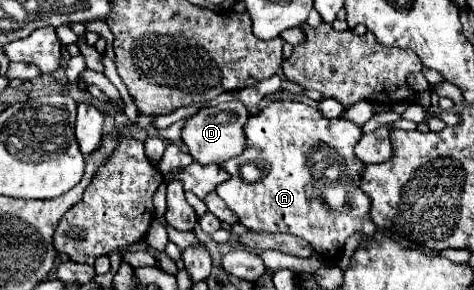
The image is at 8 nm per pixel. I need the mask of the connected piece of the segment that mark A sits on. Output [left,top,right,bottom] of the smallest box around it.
[217,101,377,259]

